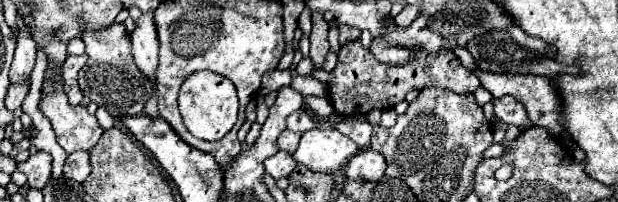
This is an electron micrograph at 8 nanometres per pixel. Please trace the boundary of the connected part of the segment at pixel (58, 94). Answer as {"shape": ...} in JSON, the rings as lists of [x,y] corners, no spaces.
{"shape":[[[60,81],[46,83],[40,99],[40,111],[50,119],[58,137],[58,145],[66,153],[90,151],[102,137],[104,129],[96,117],[90,115],[82,105],[70,105]]]}

